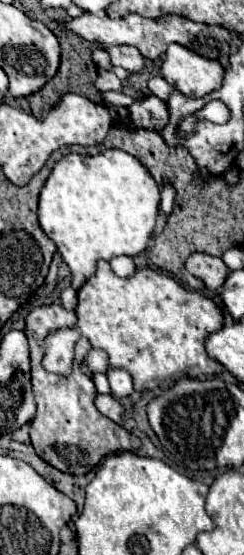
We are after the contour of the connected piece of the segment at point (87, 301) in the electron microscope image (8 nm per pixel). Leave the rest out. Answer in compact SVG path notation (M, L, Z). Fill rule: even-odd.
M99 261L95 275L87 279L87 283L83 283L83 287L77 293L79 293L79 305L75 309L77 313L75 329L55 331L47 337L47 353L43 357L43 367L47 371L69 375L75 341L83 335L91 341L93 347L99 347L109 355L109 367L121 367L131 373L135 391L147 391L153 387L171 387L171 383L177 383L183 377L221 373L223 367L216 361L209 361L205 353L205 337L221 329L225 323L223 311L217 307L217 303L211 297L205 297L193 289L187 289L183 283L179 283L171 275L163 271L155 271L151 267L141 267L135 271L135 275L127 279L117 277L109 261Z

